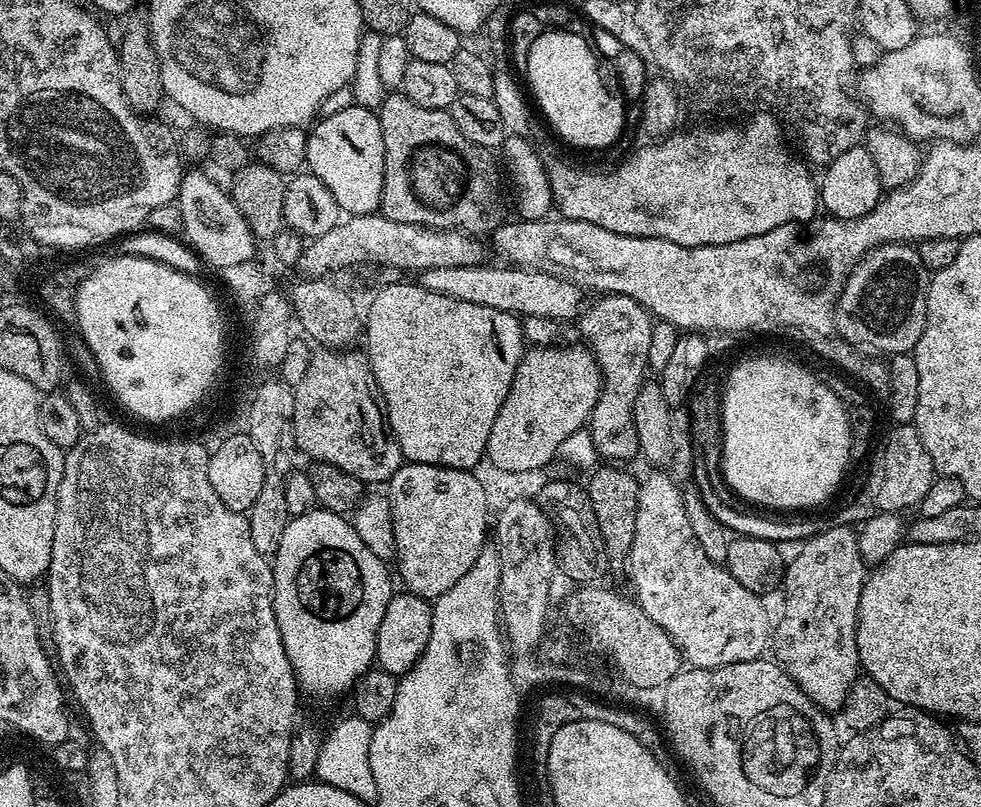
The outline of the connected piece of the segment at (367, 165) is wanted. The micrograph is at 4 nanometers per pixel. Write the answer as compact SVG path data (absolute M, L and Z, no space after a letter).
M353 106L329 116L321 115L307 133L305 161L307 171L317 176L328 187L330 194L334 194L334 202L338 202L341 213L349 217L370 215L379 209L384 193L384 135L379 115L373 109Z

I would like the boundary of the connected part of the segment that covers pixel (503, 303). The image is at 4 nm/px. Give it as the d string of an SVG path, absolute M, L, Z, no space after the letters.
M456 266L456 268L434 268L419 273L418 282L424 288L456 297L474 305L490 306L491 309L510 312L516 316L546 317L555 320L575 319L580 310L578 301L583 289L571 281L546 272L524 269L517 266Z

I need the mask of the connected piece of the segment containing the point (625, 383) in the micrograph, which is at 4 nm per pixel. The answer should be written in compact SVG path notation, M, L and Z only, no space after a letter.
M600 294L597 300L579 313L580 332L585 336L600 369L602 387L600 397L592 408L590 431L599 455L608 462L628 462L640 451L638 434L634 430L632 403L645 383L644 372L649 371L648 355L654 316L634 297Z

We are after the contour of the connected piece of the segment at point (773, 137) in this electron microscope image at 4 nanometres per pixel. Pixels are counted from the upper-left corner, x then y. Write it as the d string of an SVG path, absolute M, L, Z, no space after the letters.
M760 110L760 113L745 128L692 128L689 132L676 130L663 139L657 139L655 142L649 143L649 148L638 149L633 156L626 157L617 168L612 168L609 172L583 172L582 169L575 168L572 164L563 164L562 161L556 160L553 164L549 163L547 165L552 203L555 211L566 219L592 222L596 226L602 226L605 230L613 231L615 234L666 239L667 242L678 243L680 246L686 247L729 244L758 234L766 234L783 224L808 222L813 219L811 216L815 214L816 208L818 212L818 184L815 179L812 181L811 170L813 171L813 169L799 155L797 155L798 157L792 156L791 150L784 145L784 140L780 137L780 128L782 129L781 121L771 111Z

